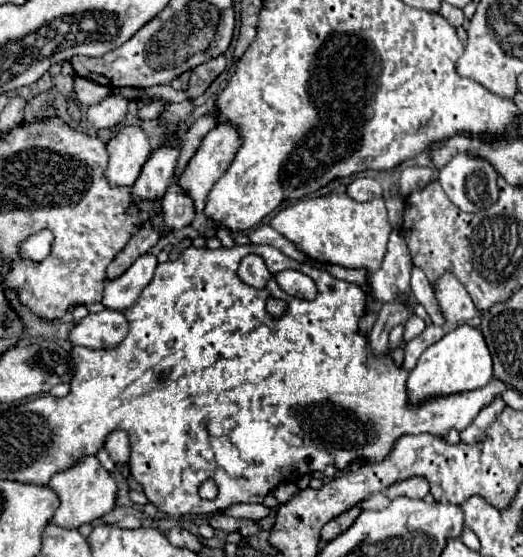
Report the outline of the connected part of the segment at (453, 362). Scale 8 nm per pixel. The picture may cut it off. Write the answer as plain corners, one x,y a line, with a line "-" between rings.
463,324
455,330
451,330
449,334
445,334
439,342
435,342
421,354
417,366
409,372
409,378
407,378
409,404
419,406
431,398
479,390
479,388
487,386
493,378
491,364
493,364
491,354
487,350
481,330

